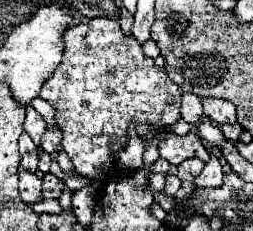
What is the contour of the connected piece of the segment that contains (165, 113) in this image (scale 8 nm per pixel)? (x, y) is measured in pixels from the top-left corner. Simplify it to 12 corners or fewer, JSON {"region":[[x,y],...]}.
{"region":[[111,17],[63,33],[41,87],[91,181],[183,91]]}

